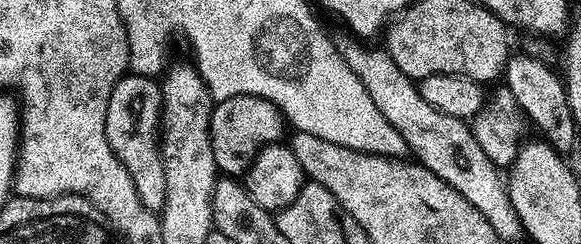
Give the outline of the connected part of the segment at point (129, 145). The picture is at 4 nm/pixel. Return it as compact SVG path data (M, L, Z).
M125 74L113 86L113 94L109 94L109 106L105 110L105 138L109 138L109 146L113 154L129 170L129 178L133 178L133 186L137 186L137 198L149 211L159 214L165 206L165 166L161 151L161 113L163 111L163 90L158 79L149 76Z

